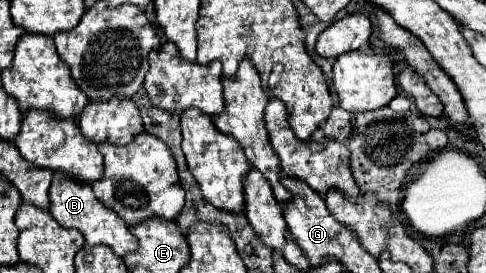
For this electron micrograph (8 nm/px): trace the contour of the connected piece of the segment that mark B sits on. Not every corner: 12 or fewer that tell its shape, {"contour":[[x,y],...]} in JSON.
{"contour":[[54,173],[50,213],[86,245],[118,257],[138,247],[90,185]]}

